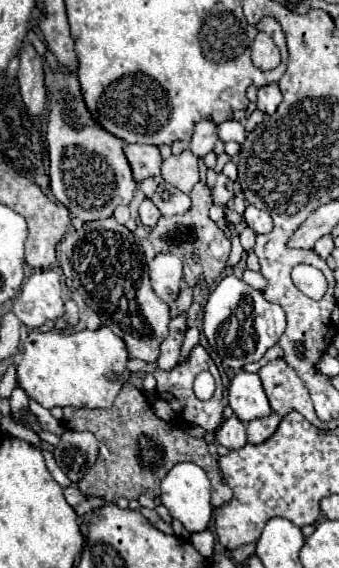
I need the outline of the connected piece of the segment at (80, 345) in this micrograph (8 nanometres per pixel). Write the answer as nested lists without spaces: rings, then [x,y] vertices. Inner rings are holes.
[[[109,327],[95,331],[83,329],[75,333],[65,331],[31,331],[23,343],[23,359],[17,367],[17,383],[27,391],[27,397],[39,401],[43,407],[101,407],[107,409],[117,397],[119,389],[129,381],[127,369],[129,353],[121,337]]]

